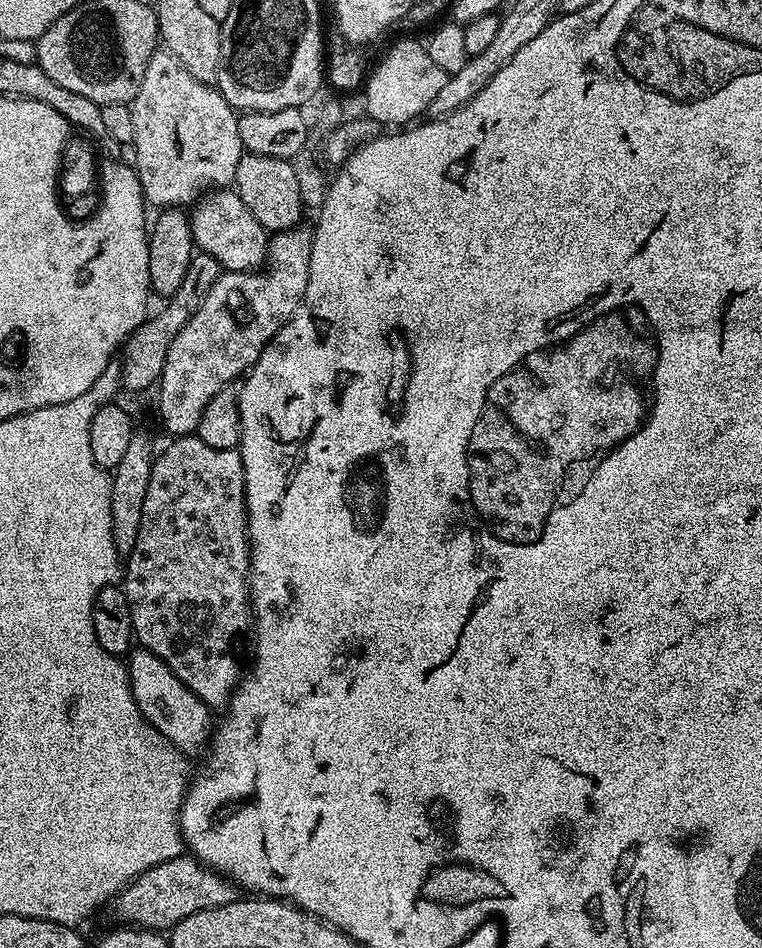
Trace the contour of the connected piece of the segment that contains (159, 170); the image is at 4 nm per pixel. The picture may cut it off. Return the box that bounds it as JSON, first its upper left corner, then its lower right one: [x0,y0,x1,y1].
[130,50,246,210]

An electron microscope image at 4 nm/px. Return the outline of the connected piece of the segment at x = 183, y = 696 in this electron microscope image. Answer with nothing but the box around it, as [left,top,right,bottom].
[126,646,212,756]

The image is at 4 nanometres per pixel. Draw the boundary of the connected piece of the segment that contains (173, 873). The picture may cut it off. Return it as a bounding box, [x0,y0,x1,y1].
[110,854,238,930]

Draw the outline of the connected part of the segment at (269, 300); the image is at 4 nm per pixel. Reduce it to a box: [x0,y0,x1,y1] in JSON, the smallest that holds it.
[158,226,311,437]

